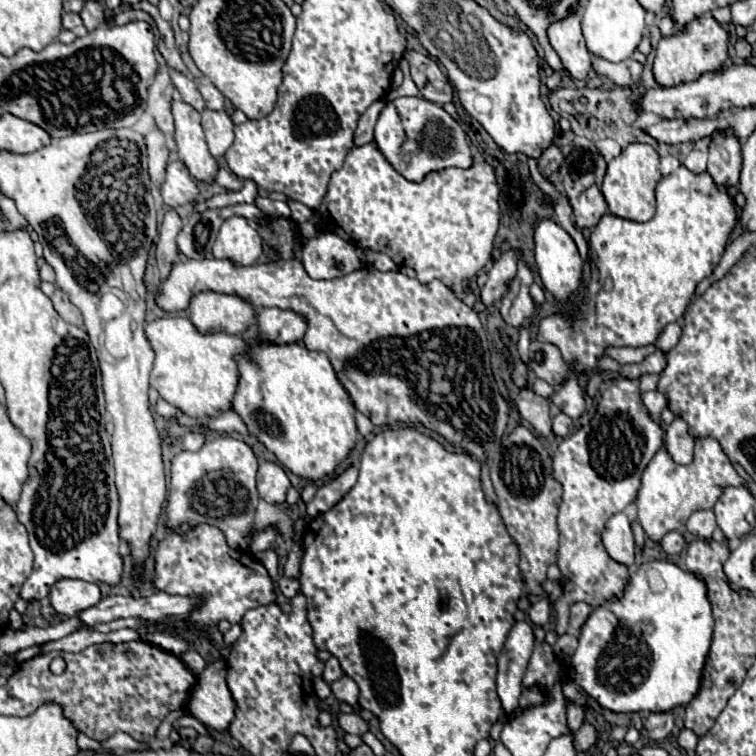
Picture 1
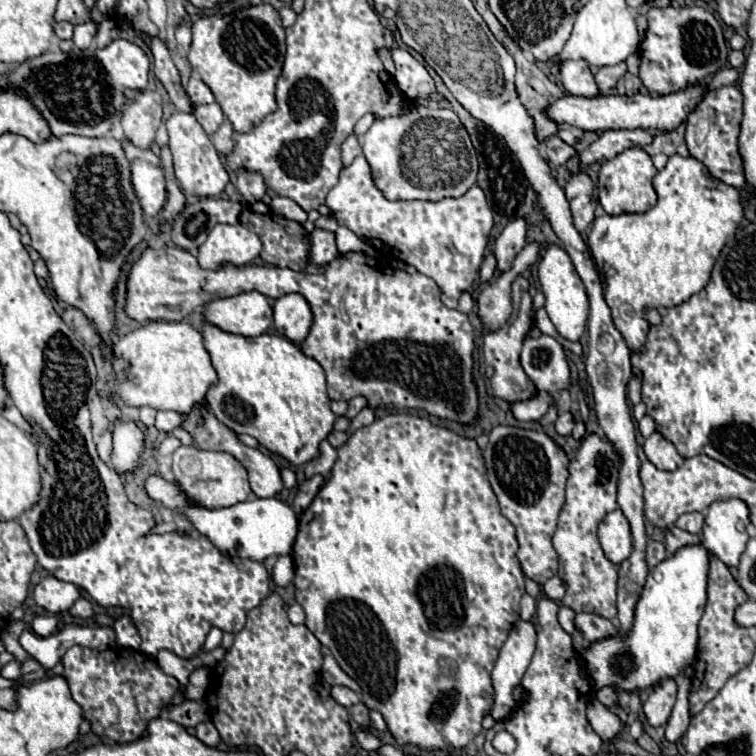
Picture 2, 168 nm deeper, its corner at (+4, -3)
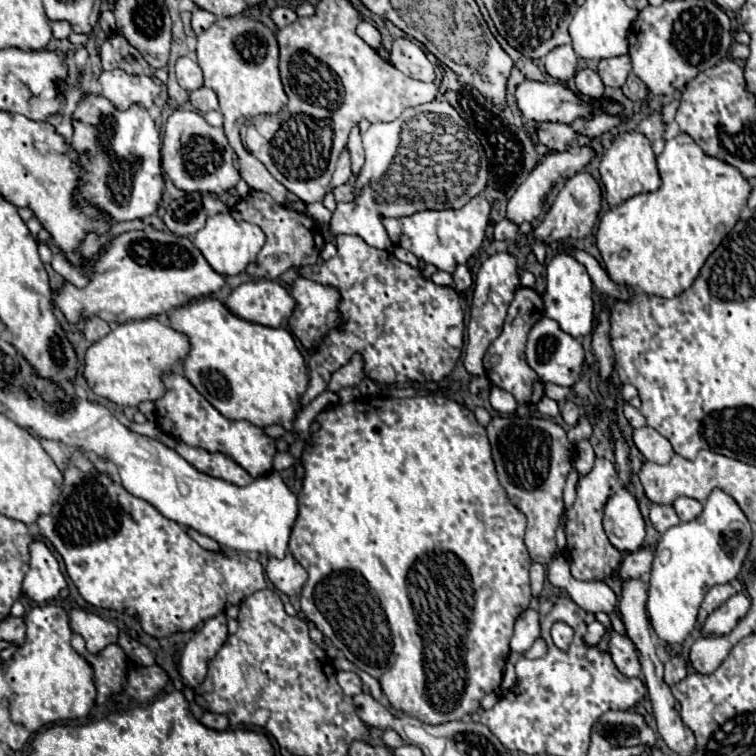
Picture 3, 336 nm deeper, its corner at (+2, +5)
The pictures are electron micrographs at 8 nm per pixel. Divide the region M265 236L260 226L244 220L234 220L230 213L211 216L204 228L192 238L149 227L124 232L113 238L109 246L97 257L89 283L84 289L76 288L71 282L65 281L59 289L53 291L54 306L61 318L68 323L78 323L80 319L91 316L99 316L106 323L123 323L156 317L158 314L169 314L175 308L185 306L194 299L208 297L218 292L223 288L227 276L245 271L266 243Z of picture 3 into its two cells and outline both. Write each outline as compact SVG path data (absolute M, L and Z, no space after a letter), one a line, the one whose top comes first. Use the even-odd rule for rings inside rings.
M221 213L211 216L204 228L192 237L192 241L216 272L230 277L245 271L245 268L254 261L266 243L265 236L266 234L260 226L244 220L234 220L230 213Z
M145 227L142 230L124 232L113 238L94 262L89 283L85 288L76 288L71 282L65 281L59 289L53 291L53 302L57 313L68 323L78 323L80 319L91 316L99 316L106 323L123 323L156 317L158 314L169 314L194 299L218 292L225 282L226 277L208 264L202 252L194 246L192 238Z

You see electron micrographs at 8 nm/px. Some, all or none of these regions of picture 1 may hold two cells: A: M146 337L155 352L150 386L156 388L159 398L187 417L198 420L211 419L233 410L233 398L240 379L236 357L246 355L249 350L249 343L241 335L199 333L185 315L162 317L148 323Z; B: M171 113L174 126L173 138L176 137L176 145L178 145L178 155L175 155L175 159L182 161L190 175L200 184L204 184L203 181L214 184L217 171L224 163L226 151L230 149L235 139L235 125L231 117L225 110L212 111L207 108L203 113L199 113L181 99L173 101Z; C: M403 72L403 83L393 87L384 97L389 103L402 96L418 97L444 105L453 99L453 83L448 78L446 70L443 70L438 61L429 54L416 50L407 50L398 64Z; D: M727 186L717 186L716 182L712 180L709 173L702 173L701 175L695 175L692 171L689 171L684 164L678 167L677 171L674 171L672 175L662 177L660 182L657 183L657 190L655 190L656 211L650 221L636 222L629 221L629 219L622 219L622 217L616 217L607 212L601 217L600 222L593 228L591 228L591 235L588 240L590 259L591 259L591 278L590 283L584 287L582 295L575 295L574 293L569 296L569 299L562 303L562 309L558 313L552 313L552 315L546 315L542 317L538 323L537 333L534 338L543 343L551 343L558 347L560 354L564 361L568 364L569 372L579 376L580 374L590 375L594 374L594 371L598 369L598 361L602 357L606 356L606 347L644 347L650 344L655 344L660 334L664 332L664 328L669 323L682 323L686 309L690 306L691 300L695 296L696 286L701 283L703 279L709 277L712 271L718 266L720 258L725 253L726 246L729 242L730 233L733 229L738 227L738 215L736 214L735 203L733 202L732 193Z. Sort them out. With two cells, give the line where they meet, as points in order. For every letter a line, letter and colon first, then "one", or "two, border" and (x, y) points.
A: one
B: two, border (201, 113), (200, 125), (208, 150), (221, 163)
C: two, border (404, 57), (409, 66), (410, 77), (420, 94)
D: one

